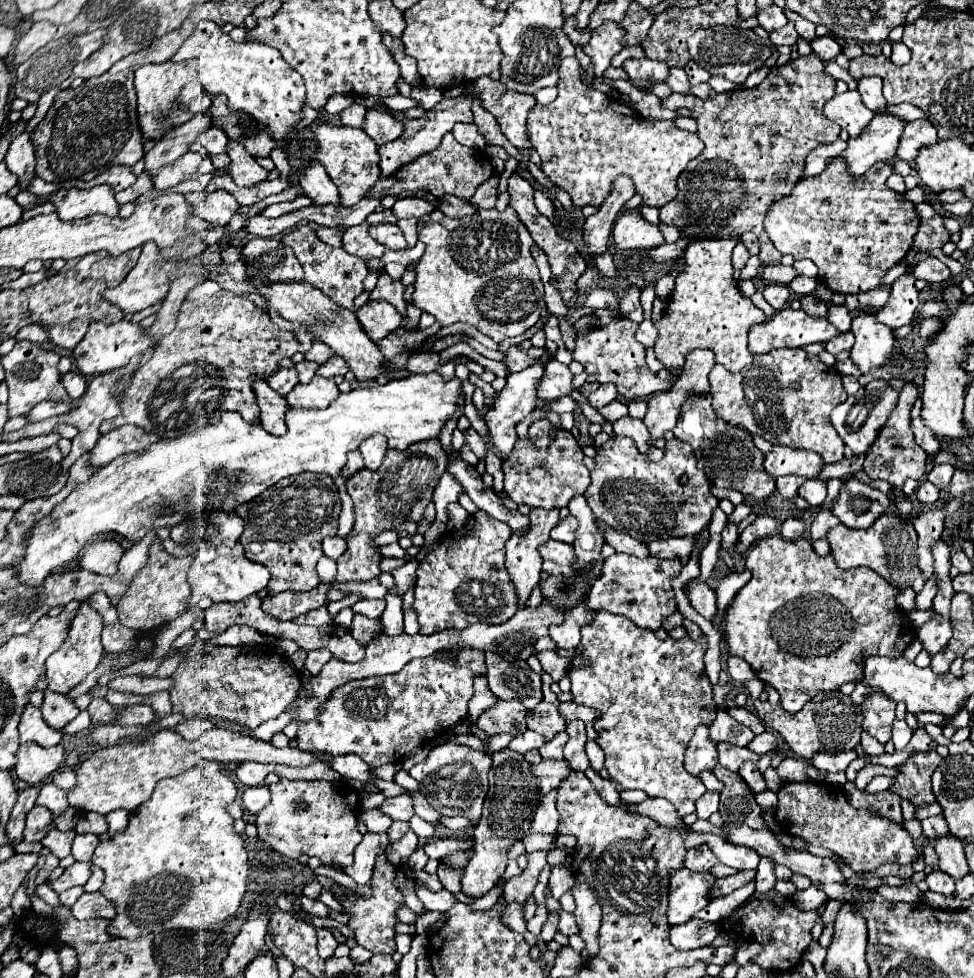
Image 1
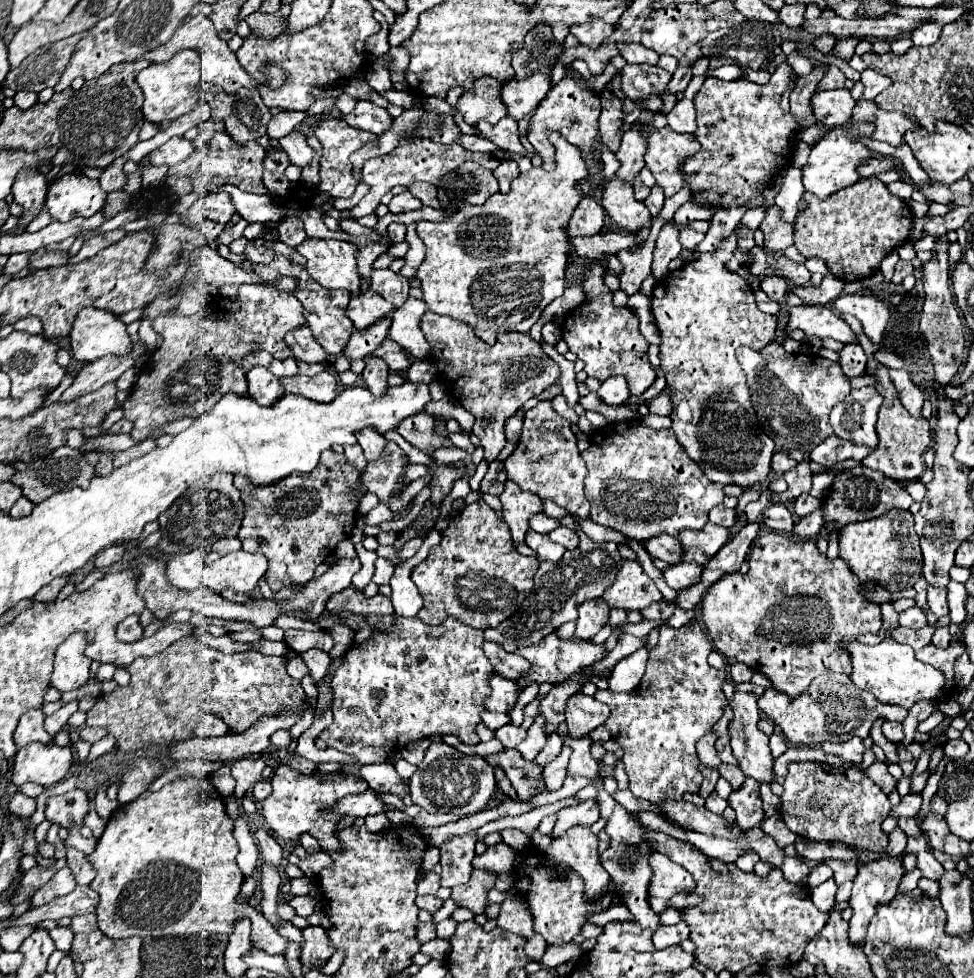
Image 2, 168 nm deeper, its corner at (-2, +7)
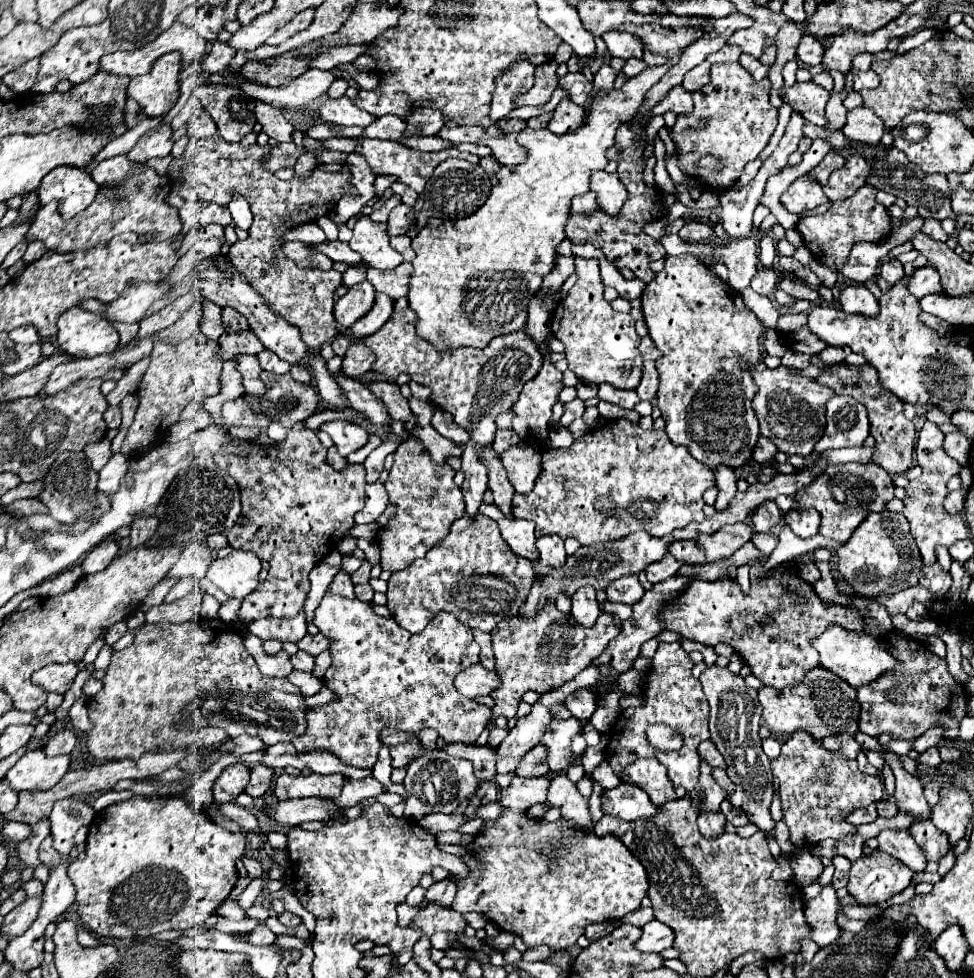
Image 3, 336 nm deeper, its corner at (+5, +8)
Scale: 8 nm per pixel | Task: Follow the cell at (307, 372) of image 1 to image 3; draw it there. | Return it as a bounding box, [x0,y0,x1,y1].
[290,365,312,385]

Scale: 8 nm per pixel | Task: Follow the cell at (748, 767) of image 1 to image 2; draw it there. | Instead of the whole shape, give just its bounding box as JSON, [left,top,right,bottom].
[729,778,763,830]

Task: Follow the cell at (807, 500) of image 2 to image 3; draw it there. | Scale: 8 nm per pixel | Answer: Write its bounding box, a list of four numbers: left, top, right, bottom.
[784,509,820,539]

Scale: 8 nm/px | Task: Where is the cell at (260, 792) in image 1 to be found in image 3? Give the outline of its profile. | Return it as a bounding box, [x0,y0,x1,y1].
[246,765,272,797]

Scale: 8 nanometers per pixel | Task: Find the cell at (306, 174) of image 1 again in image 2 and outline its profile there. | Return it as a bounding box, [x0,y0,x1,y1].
[279,132,313,168]

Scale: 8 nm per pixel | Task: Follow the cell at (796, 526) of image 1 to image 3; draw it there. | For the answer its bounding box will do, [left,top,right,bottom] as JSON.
[752,501,782,533]

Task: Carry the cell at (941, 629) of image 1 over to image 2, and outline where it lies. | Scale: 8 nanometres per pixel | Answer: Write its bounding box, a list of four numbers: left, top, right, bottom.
[927,586,949,618]

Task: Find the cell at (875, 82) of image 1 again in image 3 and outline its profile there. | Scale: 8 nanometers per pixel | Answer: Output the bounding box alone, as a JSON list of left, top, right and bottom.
[854,69,880,91]

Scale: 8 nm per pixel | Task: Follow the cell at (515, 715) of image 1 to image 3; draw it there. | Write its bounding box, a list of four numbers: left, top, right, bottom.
[454,663,500,699]

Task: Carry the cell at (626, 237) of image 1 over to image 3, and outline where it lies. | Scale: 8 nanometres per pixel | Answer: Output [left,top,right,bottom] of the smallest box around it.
[590,171,628,215]

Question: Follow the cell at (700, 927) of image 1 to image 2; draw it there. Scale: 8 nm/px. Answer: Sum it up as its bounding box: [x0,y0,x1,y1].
[653,922,689,950]

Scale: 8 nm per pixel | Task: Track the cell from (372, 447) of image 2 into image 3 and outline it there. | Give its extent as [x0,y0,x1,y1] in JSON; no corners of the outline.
[320,419,368,457]

